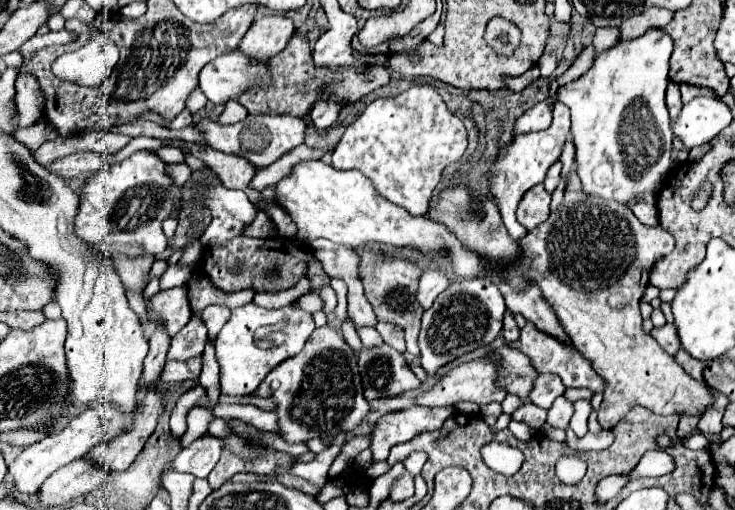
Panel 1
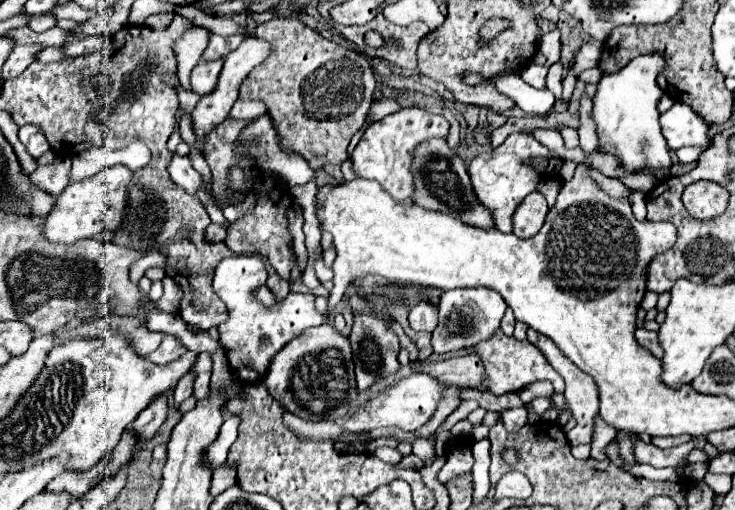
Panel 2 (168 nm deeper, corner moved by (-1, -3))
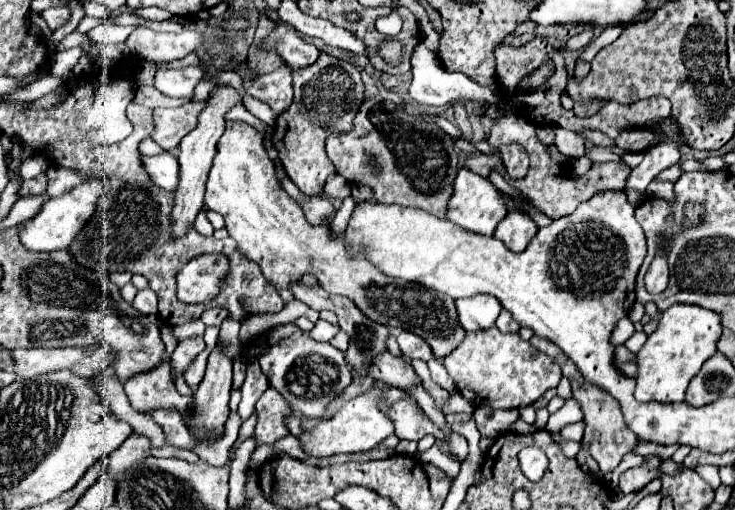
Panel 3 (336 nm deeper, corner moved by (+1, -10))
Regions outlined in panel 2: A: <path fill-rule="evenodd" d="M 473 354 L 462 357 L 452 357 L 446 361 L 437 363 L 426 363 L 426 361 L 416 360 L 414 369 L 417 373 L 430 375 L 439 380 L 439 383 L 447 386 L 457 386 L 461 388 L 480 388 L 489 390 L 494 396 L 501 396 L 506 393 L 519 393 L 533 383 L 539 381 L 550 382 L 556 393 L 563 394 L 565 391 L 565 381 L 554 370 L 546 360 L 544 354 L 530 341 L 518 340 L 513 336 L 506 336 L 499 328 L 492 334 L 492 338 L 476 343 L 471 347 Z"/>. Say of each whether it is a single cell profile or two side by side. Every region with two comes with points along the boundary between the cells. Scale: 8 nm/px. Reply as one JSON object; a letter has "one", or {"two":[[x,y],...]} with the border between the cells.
{"A":{"two":[[473,354],[482,363],[482,386]]}}

